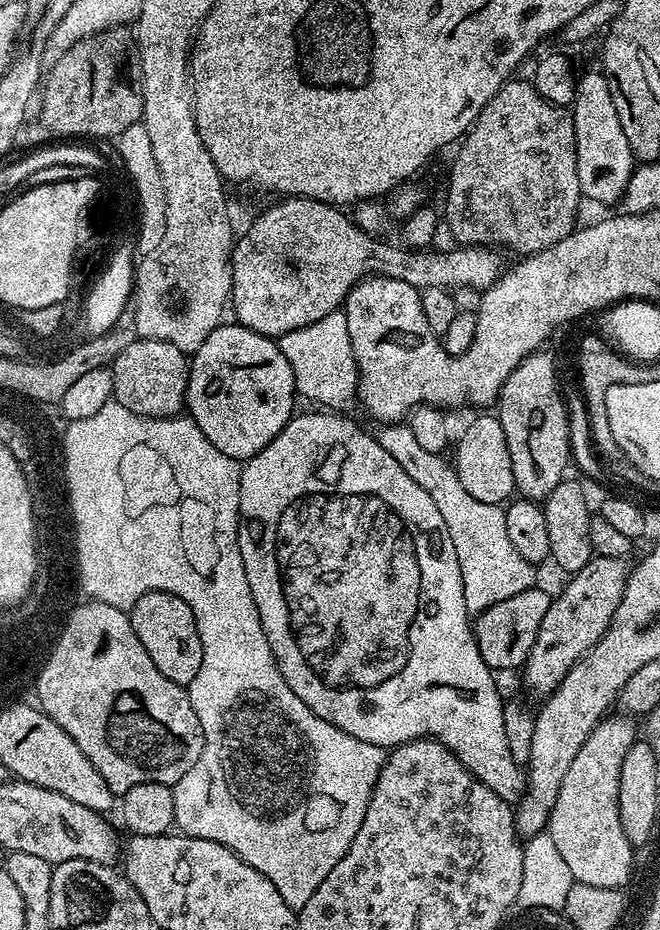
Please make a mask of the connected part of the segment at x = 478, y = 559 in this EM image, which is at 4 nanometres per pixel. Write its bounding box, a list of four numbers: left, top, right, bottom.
[375,422,537,613]

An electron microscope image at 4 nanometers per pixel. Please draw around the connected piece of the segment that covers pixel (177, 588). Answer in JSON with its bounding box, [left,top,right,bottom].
[64,398,389,910]

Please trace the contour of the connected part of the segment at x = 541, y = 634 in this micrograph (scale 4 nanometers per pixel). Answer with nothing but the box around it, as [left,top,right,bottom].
[522,555,630,698]

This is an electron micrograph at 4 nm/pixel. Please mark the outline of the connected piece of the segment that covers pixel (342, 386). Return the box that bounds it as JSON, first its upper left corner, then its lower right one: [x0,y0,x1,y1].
[278,310,360,410]

